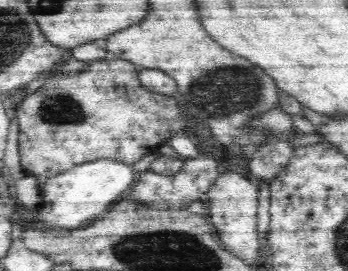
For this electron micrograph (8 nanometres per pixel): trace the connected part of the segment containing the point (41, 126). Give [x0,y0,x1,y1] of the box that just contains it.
[17,55,191,180]

